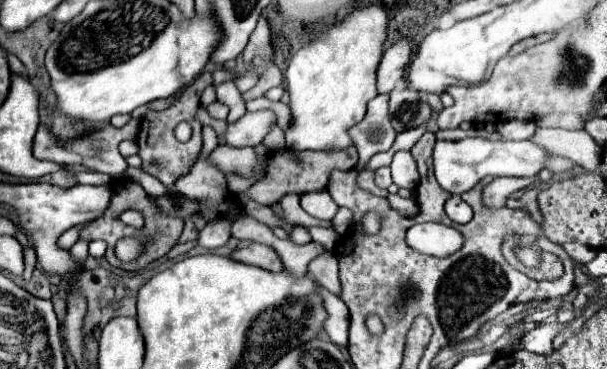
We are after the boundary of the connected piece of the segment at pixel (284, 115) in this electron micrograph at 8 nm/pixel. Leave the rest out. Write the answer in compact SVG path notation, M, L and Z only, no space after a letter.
M277 101L277 103L271 103L269 109L277 115L277 125L279 125L281 129L287 129L287 125L289 125L289 107L287 107L285 103Z

